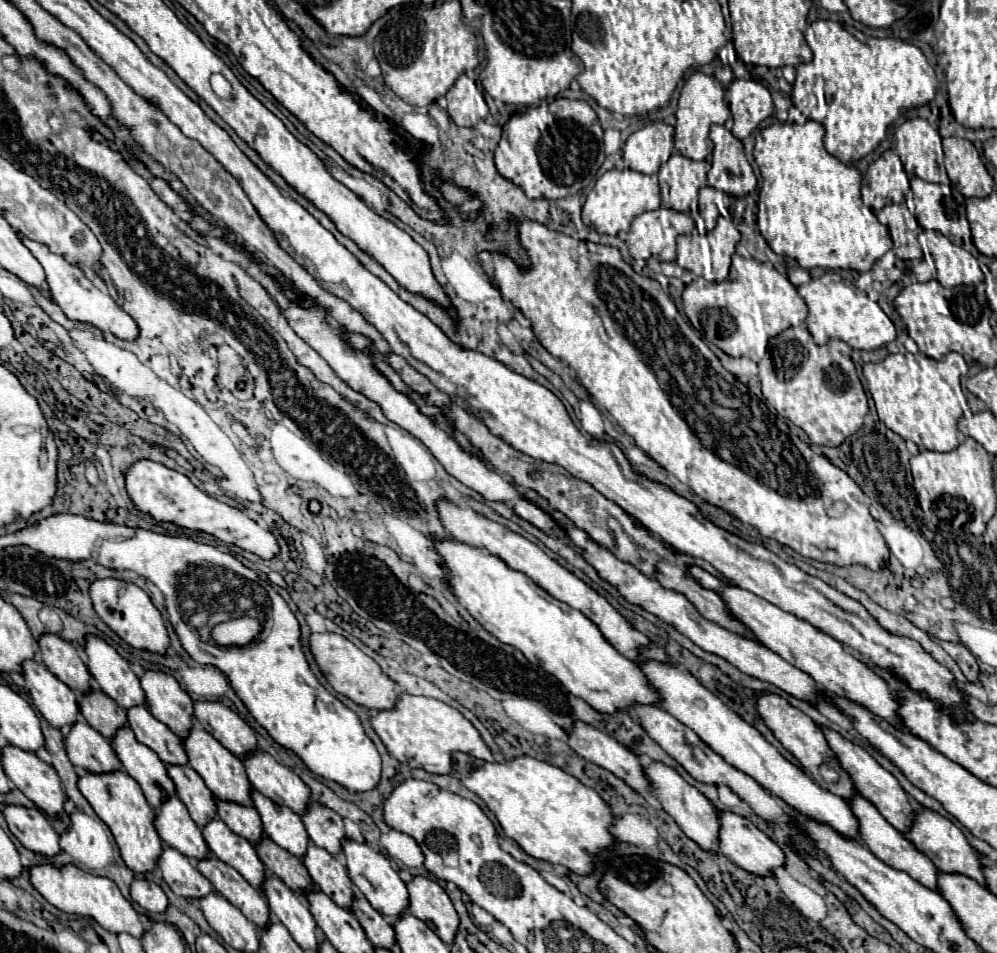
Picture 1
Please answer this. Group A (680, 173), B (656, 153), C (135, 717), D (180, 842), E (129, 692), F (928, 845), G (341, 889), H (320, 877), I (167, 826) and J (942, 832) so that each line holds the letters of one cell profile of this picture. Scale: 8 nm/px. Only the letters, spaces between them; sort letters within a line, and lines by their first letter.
A
B
C
D I
E
F J
G H

